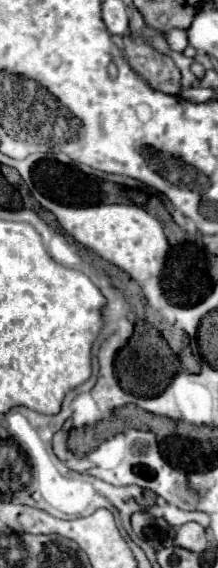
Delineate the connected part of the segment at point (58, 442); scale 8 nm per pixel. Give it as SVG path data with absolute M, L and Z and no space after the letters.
M66 421L64 423L64 427L54 435L54 439L52 439L52 447L54 447L54 453L60 457L60 459L64 459L66 457L66 453L68 453L68 449L66 449L66 439L68 439L68 431L72 429L72 421Z

